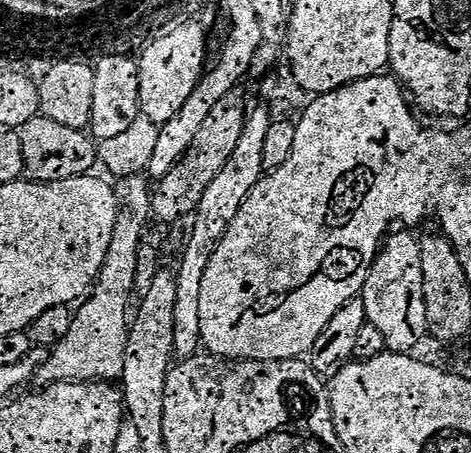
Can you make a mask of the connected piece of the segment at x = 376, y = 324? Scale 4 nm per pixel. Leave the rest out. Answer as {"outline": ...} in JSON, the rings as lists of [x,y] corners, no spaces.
{"outline":[[[411,234],[390,235],[376,257],[361,301],[367,308],[370,329],[383,334],[386,349],[393,354],[411,354],[419,342],[419,333],[428,329],[426,322],[425,276],[422,274],[422,245]]]}

